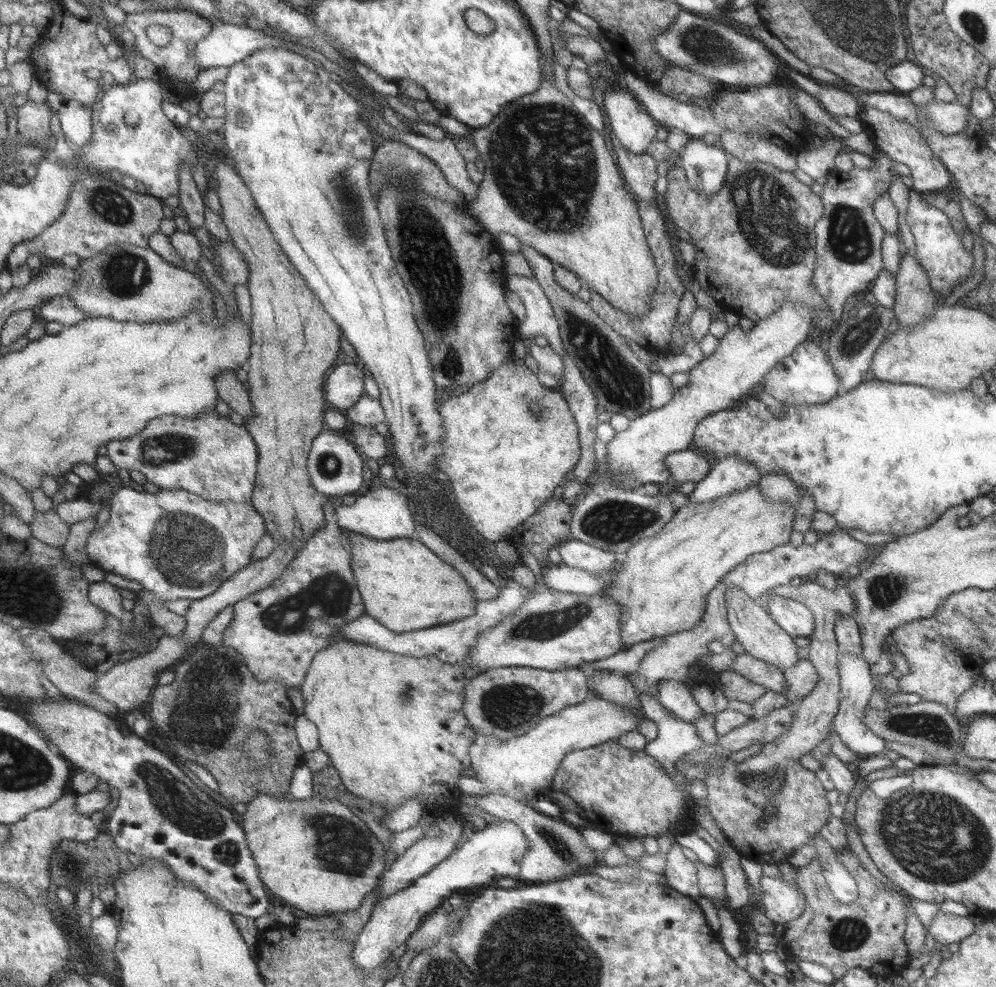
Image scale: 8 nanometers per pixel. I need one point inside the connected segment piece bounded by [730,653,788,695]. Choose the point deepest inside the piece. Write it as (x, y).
(756, 670)

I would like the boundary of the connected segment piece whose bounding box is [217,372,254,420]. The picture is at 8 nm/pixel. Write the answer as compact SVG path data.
M224 372L217 376L217 392L226 404L244 418L250 419L254 414L254 407L250 403L250 395L235 373Z

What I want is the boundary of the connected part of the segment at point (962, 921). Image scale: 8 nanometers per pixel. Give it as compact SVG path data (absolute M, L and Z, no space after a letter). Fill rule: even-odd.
M940 911L928 924L928 932L932 934L935 942L939 942L944 947L953 942L959 943L970 936L970 933L974 933L974 931L976 931L976 925L970 918L944 914Z

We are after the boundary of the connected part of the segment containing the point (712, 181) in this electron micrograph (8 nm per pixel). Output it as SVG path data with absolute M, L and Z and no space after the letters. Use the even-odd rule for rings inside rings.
M690 138L679 156L679 165L688 174L689 184L699 193L712 195L725 186L729 154L720 145L708 145L702 138Z

